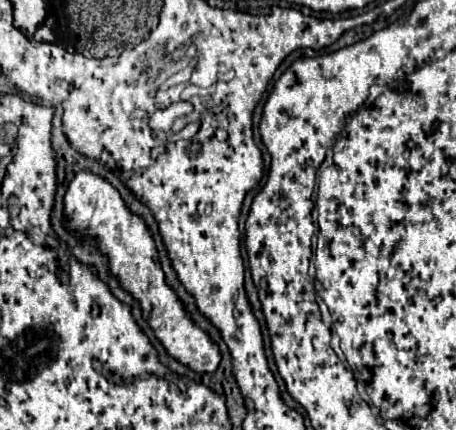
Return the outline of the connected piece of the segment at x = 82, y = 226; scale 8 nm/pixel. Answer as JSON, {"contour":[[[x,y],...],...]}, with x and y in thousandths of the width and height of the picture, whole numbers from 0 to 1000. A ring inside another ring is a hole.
{"contour":[[[171,398],[149,430],[140,458],[140,495],[149,533],[202,547],[219,560],[219,584],[241,598],[241,630],[259,644],[268,667],[307,700],[316,737],[333,756],[342,784],[355,793],[364,816],[434,867],[474,863],[487,835],[474,793],[412,737],[408,709],[364,658],[342,565],[320,514],[281,486],[263,449],[219,407]]]}

